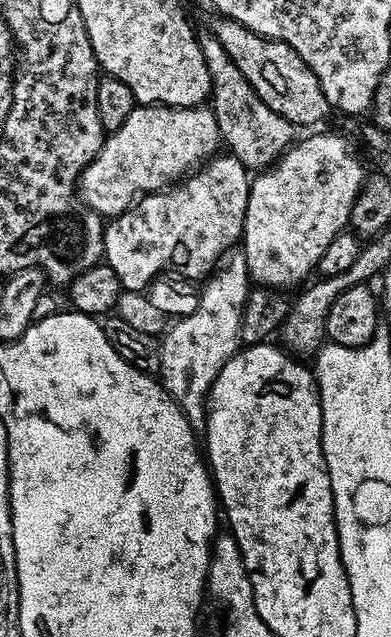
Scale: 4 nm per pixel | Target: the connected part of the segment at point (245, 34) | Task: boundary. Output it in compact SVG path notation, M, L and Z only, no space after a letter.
M218 18L215 21L212 25L214 37L218 39L220 46L224 46L224 50L228 50L228 58L232 58L236 66L240 66L240 74L248 78L256 94L260 94L265 104L276 110L280 118L292 125L301 126L318 124L326 115L331 115L328 98L324 98L324 90L320 90L316 74L312 74L305 55L299 49L288 46L283 40L268 38L261 31L229 18Z

